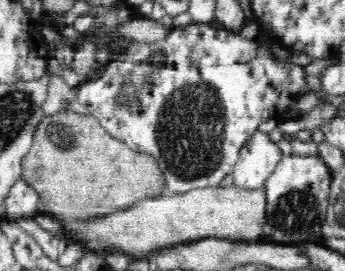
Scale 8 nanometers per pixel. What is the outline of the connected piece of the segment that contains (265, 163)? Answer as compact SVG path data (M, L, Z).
M255 131L238 154L232 170L234 185L249 190L263 189L282 156L277 143L267 133Z

